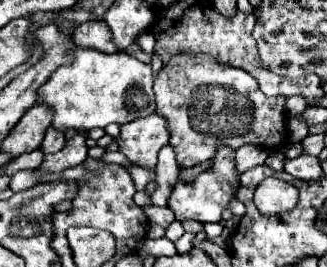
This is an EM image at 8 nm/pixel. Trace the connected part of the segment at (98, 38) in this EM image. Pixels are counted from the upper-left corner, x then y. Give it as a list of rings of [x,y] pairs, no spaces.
[[[101,20],[77,26],[73,30],[73,40],[79,48],[93,48],[93,50],[107,52],[107,54],[117,52],[117,46],[111,38],[111,32],[107,30],[107,26],[103,26]]]

